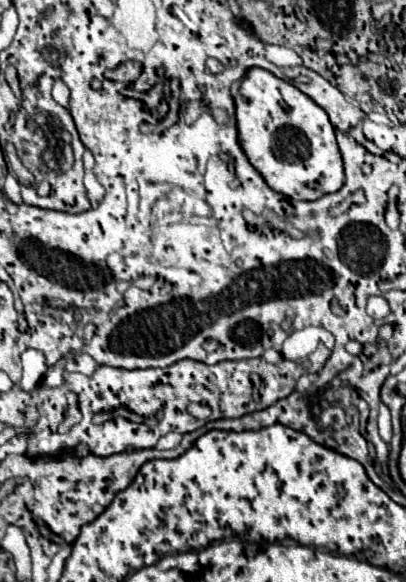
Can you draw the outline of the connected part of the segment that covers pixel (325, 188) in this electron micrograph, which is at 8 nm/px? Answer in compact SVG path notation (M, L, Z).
M252 68L234 102L240 146L272 190L294 200L318 200L342 188L344 164L334 128L314 100L268 70Z

